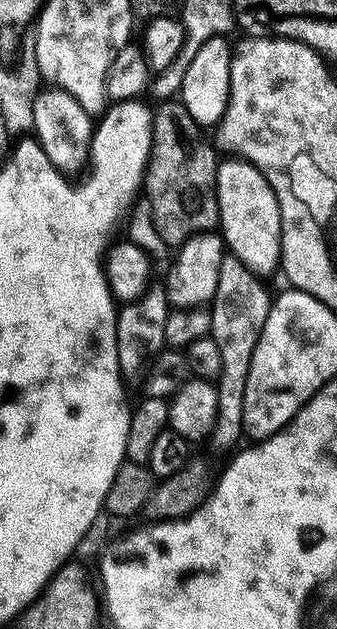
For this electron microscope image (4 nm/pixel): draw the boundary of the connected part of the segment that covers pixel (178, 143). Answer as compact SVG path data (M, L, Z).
M163 101L154 108L151 120L151 152L143 173L151 223L167 247L178 249L195 235L214 232L219 225L219 202L215 178L220 160L206 139L204 128L189 115L180 101Z

